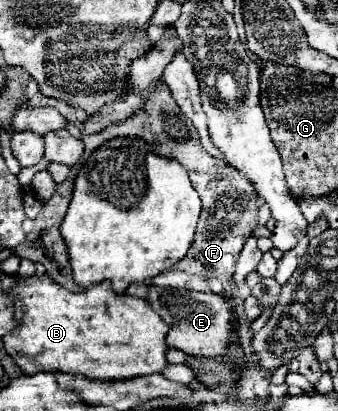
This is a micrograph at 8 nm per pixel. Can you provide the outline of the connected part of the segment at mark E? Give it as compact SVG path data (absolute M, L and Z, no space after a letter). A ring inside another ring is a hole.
M150 287L148 303L152 309L170 325L168 345L174 349L182 349L188 355L196 357L222 357L228 353L232 345L234 333L234 317L232 305L216 293L198 293L188 289L164 289L164 287Z

